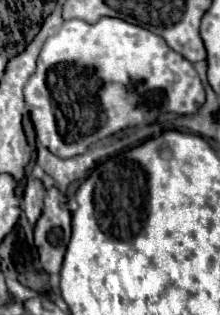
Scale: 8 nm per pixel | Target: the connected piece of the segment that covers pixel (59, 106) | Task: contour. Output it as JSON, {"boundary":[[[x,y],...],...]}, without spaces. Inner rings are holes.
{"boundary":[[[102,17],[92,25],[82,19],[64,21],[60,31],[46,39],[38,57],[38,67],[24,87],[24,101],[30,109],[36,141],[56,157],[80,155],[94,143],[106,141],[124,127],[152,123],[164,111],[194,115],[204,99],[202,81],[190,61],[172,51],[158,35],[114,17]]]}

